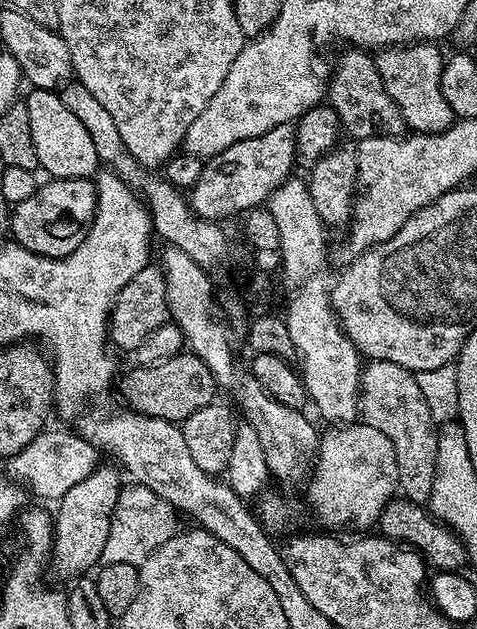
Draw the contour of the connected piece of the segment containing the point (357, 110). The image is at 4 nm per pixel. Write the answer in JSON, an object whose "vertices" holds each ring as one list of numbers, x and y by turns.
{"vertices":[[346,49,333,64,328,84,328,103,338,114,338,121,343,132,351,135,351,140,370,139,373,135,401,136,407,130,400,109,396,109,396,101,388,97,388,89,384,89,384,81,380,81,380,73,374,64,374,55,362,49]]}

